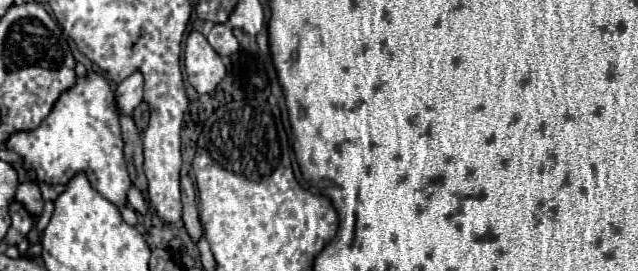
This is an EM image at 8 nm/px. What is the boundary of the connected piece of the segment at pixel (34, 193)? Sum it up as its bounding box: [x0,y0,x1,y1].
[16,182,44,216]

